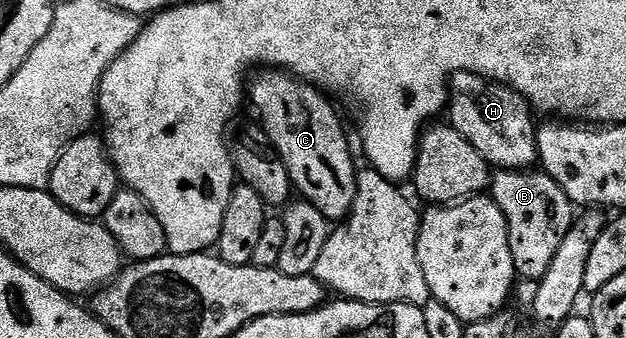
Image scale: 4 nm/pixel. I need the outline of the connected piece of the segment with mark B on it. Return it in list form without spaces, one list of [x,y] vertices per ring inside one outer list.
[[[497,170],[490,179],[490,198],[502,209],[502,217],[508,222],[510,253],[514,253],[514,265],[521,280],[539,281],[550,269],[558,245],[566,237],[574,222],[574,204],[568,200],[564,190],[543,170],[527,171]]]

